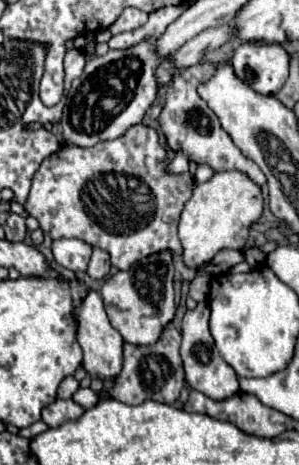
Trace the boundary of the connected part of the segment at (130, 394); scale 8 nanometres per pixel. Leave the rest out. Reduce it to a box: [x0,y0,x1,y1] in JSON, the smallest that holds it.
[107,324,185,404]

